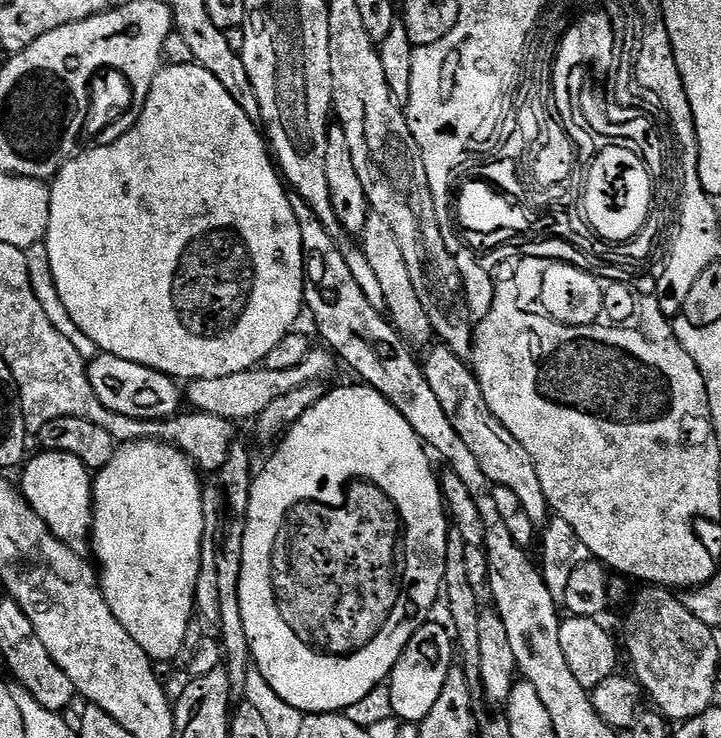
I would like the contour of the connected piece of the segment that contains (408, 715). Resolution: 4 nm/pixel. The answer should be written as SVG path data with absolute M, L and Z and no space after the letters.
M429 622L421 626L410 638L406 650L398 658L392 668L390 685L392 684L392 708L401 721L419 722L434 710L434 702L438 702L438 694L442 694L442 686L446 686L446 678L454 666L454 636L442 625Z

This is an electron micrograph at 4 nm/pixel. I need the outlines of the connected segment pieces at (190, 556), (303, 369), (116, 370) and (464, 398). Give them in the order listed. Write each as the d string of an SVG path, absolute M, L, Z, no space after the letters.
M138 440L125 443L117 447L114 458L104 468L99 469L94 476L92 489L92 534L91 543L96 543L100 587L104 589L104 597L118 622L122 622L122 630L142 646L142 650L153 662L160 660L175 661L177 654L182 650L186 639L186 628L192 622L196 608L196 583L200 577L202 561L200 555L204 552L204 488L200 485L201 473L195 464L184 452L178 451L173 444L163 444L157 440Z
M313 347L309 355L293 369L270 370L265 366L257 366L238 374L226 374L226 378L189 380L186 384L187 403L189 400L192 403L189 405L195 411L214 414L219 420L255 421L266 410L266 406L282 398L282 394L290 394L290 390L298 390L304 384L327 381L327 376L331 374L332 367L338 364L338 360L327 347L319 347Z
M101 354L88 364L88 377L102 406L123 416L135 420L166 420L181 411L182 392L176 389L177 381L138 362L126 362L126 358Z
M436 346L432 350L432 357L422 364L426 382L430 382L430 390L438 394L438 402L442 402L442 410L446 410L446 418L450 418L454 430L458 430L462 442L466 442L474 458L478 458L482 474L486 474L493 485L514 490L526 514L530 514L530 522L537 526L547 525L550 520L548 499L542 492L542 482L538 482L538 470L530 454L526 454L522 442L518 442L518 438L514 438L514 434L510 434L510 430L506 430L506 426L494 418L490 406L486 406L486 398L482 398L475 371L465 361L464 365L460 361L463 359L448 348Z

